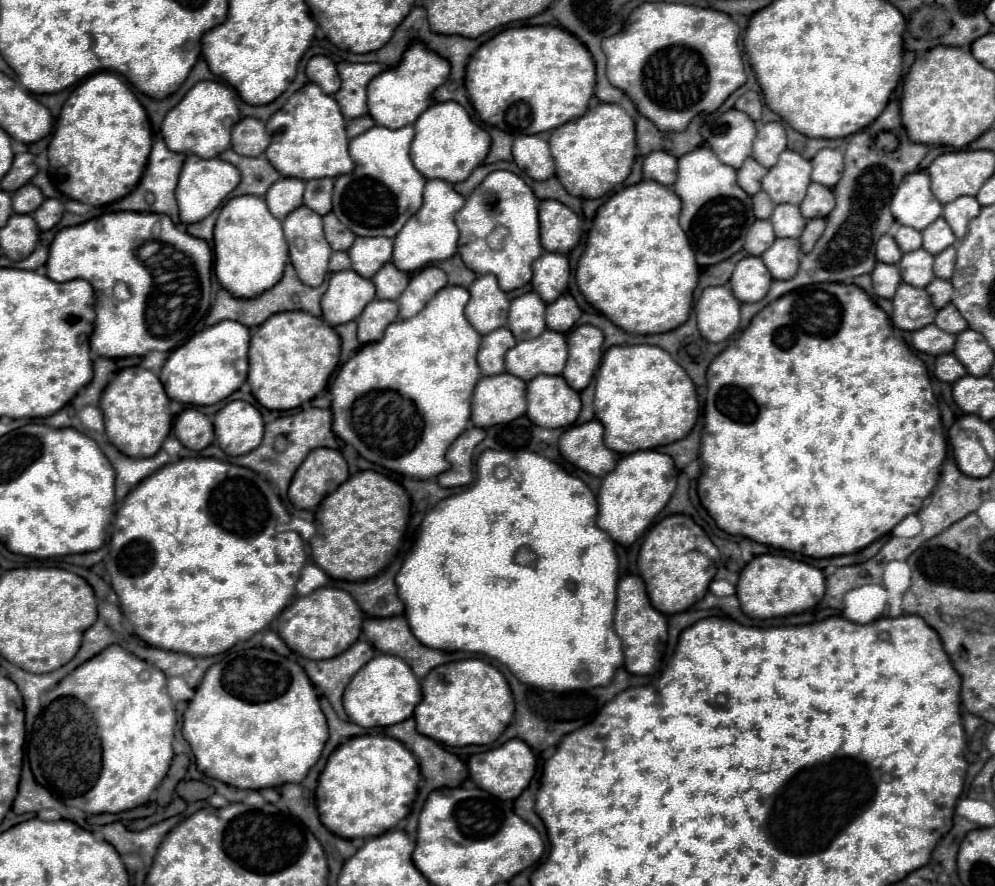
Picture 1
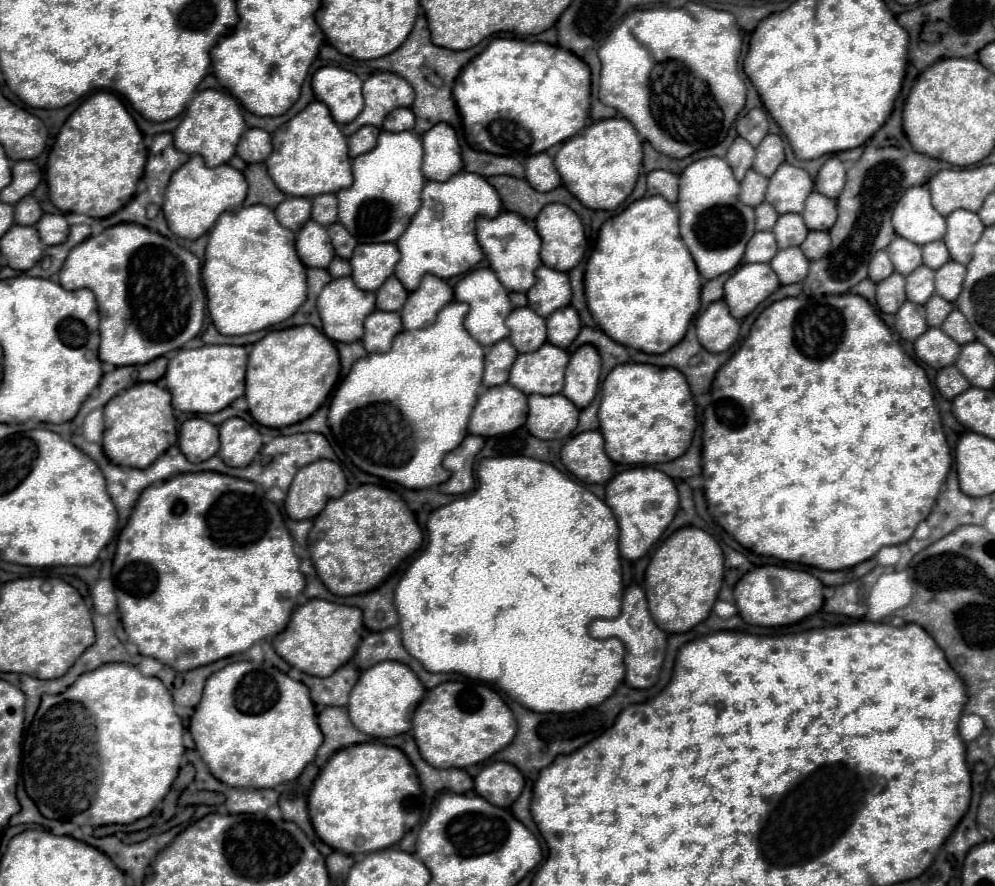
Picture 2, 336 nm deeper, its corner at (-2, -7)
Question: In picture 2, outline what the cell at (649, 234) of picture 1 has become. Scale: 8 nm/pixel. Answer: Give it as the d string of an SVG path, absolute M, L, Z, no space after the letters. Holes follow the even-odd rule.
M643 197L601 225L597 245L585 267L585 299L595 323L619 345L643 353L665 353L677 345L699 311L701 275L679 235L679 211L665 197Z

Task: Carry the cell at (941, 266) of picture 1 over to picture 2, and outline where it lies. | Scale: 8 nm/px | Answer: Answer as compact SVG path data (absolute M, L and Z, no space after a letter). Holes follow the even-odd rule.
M949 261L947 265L943 265L941 269L935 271L935 293L941 295L945 301L955 303L961 293L965 273L967 273L967 269L963 265Z

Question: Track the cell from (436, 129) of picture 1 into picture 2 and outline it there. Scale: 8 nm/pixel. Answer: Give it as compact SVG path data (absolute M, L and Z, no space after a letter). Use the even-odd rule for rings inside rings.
M435 125L423 137L423 175L431 181L447 181L463 169L461 149L457 143L457 135L451 125Z

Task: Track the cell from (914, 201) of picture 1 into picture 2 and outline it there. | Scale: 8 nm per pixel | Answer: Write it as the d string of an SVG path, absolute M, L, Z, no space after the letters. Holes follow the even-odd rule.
M925 185L911 187L899 199L897 207L891 215L891 225L895 237L903 237L921 247L923 261L923 245L937 241L945 235L945 217L941 217L929 197L929 189Z

